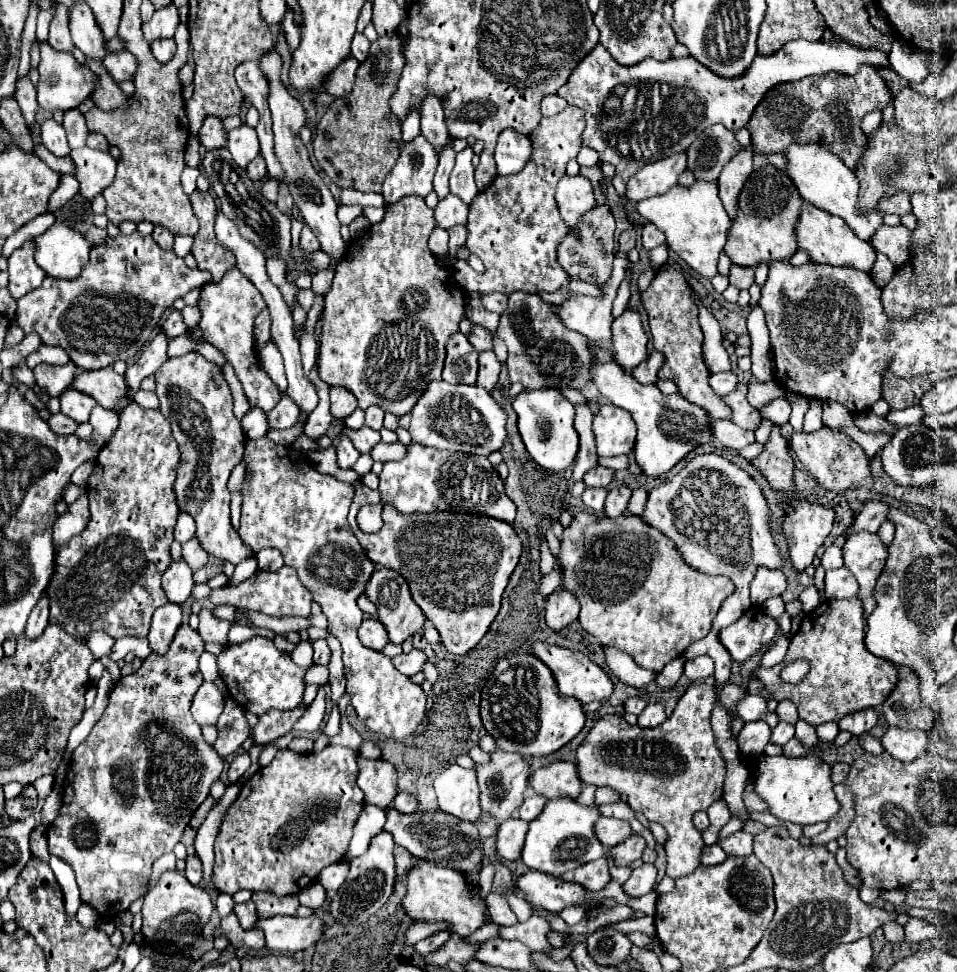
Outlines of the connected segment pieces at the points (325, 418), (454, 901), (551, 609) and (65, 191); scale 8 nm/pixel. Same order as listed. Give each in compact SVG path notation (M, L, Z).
M315 362L315 366L311 370L309 377L316 386L319 403L315 410L308 416L303 433L311 439L317 439L326 434L331 422L334 420L330 413L330 386L319 378L317 362Z
M417 860L407 874L407 892L401 898L401 908L413 922L447 922L451 934L469 936L479 926L483 926L485 902L479 894L469 894L469 884L465 876L451 868L439 868L433 862Z
M557 590L547 598L545 622L551 630L563 630L579 616L579 602L575 594L567 590Z
M61 174L61 180L59 180L57 190L55 190L55 192L51 194L51 198L49 198L49 210L55 212L55 210L61 208L65 202L69 202L77 192L79 192L79 184L77 184L77 180L73 178L73 174Z

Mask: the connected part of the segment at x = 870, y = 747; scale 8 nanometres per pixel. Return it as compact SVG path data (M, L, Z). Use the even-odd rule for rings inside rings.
M861 734L861 736L857 736L857 740L859 740L859 744L865 752L871 752L871 754L881 754L883 752L881 742L877 738L869 736L869 734Z

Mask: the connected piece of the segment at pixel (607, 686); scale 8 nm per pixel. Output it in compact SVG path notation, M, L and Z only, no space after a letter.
M533 642L529 652L533 656L537 656L543 664L549 666L549 670L553 672L553 678L557 680L559 692L565 694L565 696L577 698L581 704L587 704L591 700L603 700L603 698L607 698L613 692L613 682L607 676L607 672L601 670L591 658L583 656L583 652L567 650L567 648L551 646L551 644L543 644L543 642Z

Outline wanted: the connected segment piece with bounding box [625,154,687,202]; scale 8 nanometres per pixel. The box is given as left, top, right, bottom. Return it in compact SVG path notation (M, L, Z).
M673 154L669 158L643 166L637 174L629 178L625 198L631 202L639 202L643 198L665 194L669 188L677 186L677 178L685 170L685 166L685 154Z

